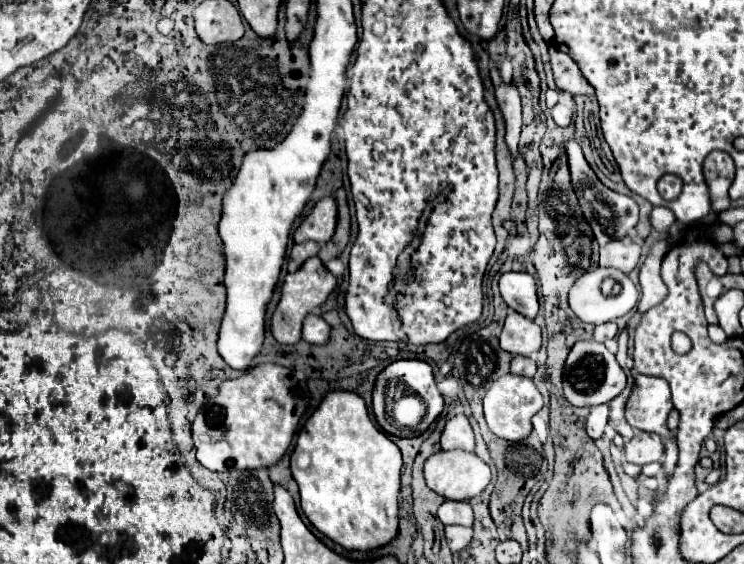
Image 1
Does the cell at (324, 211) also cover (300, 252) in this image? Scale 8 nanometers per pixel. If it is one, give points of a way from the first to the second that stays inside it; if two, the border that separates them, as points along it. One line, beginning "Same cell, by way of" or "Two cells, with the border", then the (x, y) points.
Two cells, with the border (296, 243), (300, 244), (303, 242), (308, 242), (309, 240), (314, 240), (320, 244), (320, 247)

